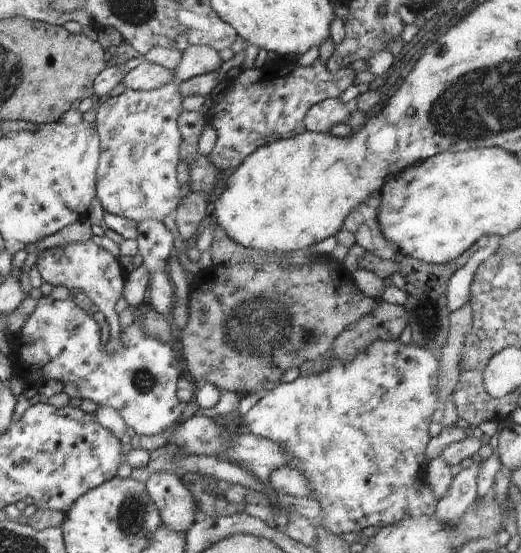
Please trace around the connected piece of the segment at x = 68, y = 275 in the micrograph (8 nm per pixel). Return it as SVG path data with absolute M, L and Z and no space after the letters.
M90 240L85 243L70 243L44 249L40 252L34 267L40 272L44 282L48 282L52 286L64 286L68 290L78 288L90 297L90 300L98 306L99 311L104 314L109 323L110 335L106 344L106 353L109 357L114 356L119 348L121 336L118 313L114 310L114 306L122 298L122 291L127 279L127 272L120 266L118 259Z

